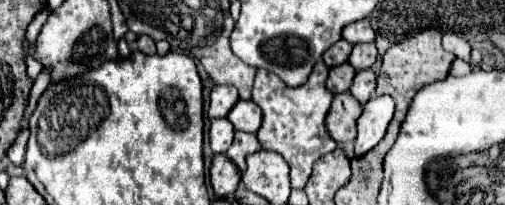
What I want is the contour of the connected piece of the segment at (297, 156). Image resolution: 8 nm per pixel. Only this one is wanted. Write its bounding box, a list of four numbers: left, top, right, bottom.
[253,61,337,189]

